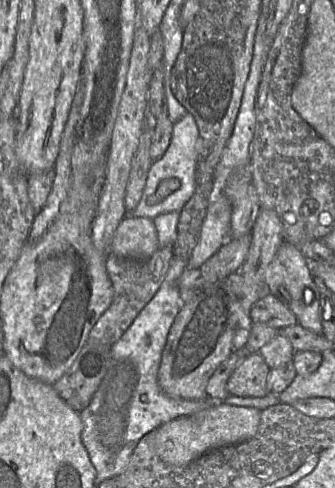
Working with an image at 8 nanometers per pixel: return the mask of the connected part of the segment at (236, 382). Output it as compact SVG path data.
M248 353L230 375L226 387L230 395L264 397L269 394L267 379L270 367L258 353Z

